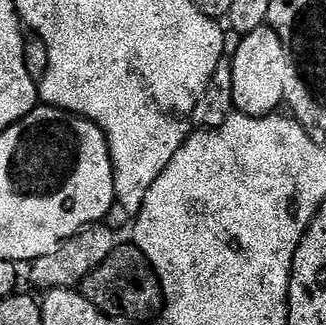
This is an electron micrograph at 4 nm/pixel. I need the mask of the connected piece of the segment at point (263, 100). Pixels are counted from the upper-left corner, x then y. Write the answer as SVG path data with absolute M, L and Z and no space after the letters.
M270 26L254 29L239 40L236 52L230 55L234 73L234 108L242 115L271 115L280 102L285 102L293 74L288 48Z

